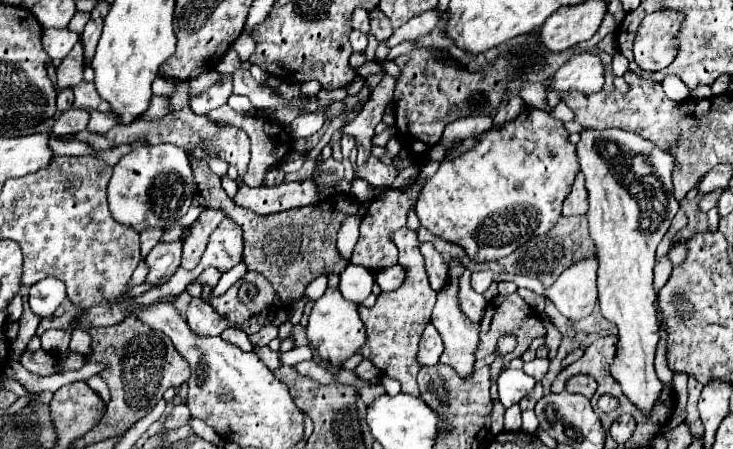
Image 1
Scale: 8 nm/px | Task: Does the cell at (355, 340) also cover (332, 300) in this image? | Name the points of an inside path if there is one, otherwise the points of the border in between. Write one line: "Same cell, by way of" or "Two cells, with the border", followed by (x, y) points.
Same cell, by way of (353, 333)

